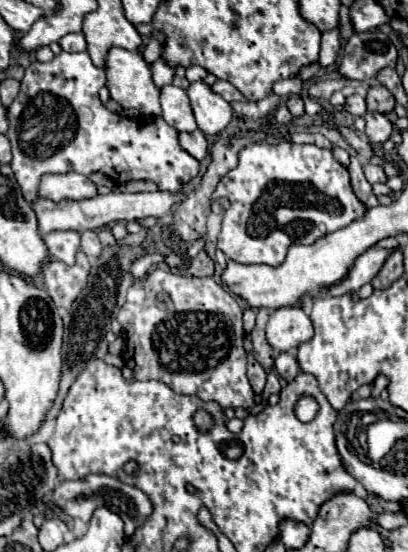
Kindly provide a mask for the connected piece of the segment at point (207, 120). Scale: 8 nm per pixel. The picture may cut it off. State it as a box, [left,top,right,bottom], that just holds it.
[187,80,231,134]

